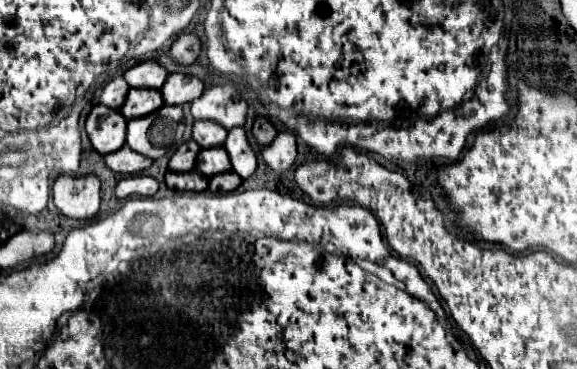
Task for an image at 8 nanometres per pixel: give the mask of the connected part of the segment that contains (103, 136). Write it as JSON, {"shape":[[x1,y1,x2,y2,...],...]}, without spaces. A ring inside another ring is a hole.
{"shape":[[103,104,93,106,91,114,87,116,85,128,93,148,103,156,119,150,125,144,127,120,121,116,119,110,107,108]]}

